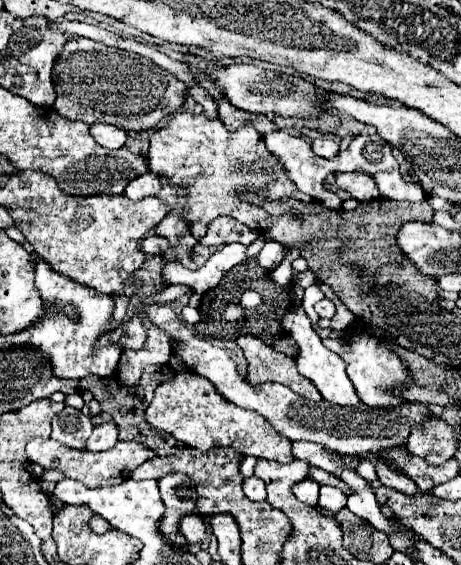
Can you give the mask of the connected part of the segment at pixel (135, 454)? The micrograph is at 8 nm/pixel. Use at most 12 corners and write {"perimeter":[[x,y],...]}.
{"perimeter":[[51,438],[27,442],[29,462],[59,468],[89,488],[121,484],[149,450],[71,450]]}

